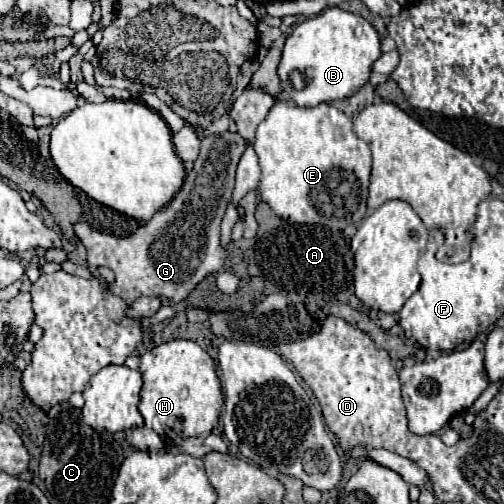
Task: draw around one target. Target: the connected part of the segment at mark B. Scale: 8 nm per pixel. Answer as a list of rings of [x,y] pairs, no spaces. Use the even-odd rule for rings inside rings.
[[[327,7],[317,17],[305,19],[295,25],[293,33],[287,37],[281,63],[279,63],[279,79],[281,89],[293,97],[299,107],[317,107],[319,103],[331,103],[337,99],[347,99],[359,87],[363,87],[371,75],[371,65],[381,57],[379,33],[375,27],[365,21],[361,15],[353,15],[341,7]]]

